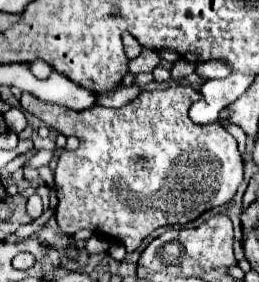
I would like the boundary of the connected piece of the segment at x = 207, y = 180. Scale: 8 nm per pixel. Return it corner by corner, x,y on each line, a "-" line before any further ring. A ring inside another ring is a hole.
177,84
167,90
143,92
135,102
123,108
105,108
93,104
93,108
77,112
59,104
55,106
43,102
33,94
23,92
19,98
23,110
35,114
61,134
77,136
81,140
77,150
63,150
57,160
55,184
59,190
59,204
55,218
59,228
65,234
75,234
77,230
89,228
121,242
127,252
135,252
155,228
187,224
205,210
227,204
243,182
243,162
237,150
237,140
221,124
193,124
189,120
187,112
199,98
201,92

